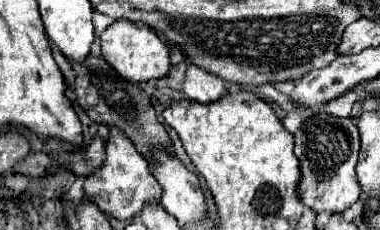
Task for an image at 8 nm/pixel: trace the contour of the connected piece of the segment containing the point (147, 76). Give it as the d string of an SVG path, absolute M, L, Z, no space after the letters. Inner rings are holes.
M119 19L99 35L99 41L101 41L101 55L125 81L143 83L151 79L161 79L171 69L169 47L159 37L155 37L155 33L145 25Z

